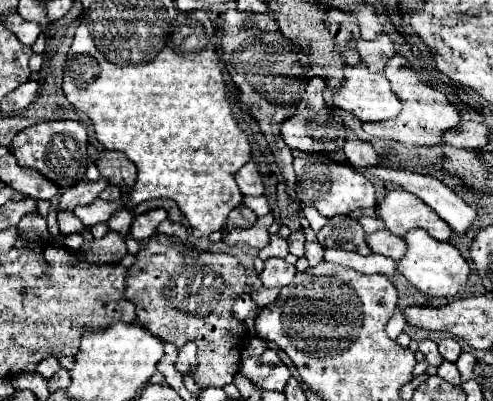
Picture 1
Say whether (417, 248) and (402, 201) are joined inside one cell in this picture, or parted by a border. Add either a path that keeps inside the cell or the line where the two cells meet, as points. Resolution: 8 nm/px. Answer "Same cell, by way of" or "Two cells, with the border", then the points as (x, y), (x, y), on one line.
Two cells, with the border (403, 238), (412, 230), (422, 229), (436, 240), (449, 242)

